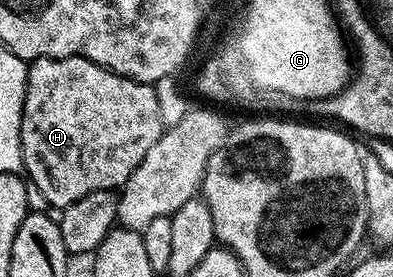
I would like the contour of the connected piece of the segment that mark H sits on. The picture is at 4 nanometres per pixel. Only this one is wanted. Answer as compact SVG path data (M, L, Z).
M69 55L63 59L35 59L26 69L26 92L24 93L24 109L20 121L20 141L22 142L22 166L25 178L29 186L34 187L51 203L55 209L61 209L72 205L72 201L80 201L80 197L88 197L93 191L114 191L126 183L133 171L147 156L148 149L155 145L161 137L164 128L160 117L160 101L156 101L156 93L153 86L141 83L135 79L129 79L107 67L96 65L91 59L85 59L79 55Z

